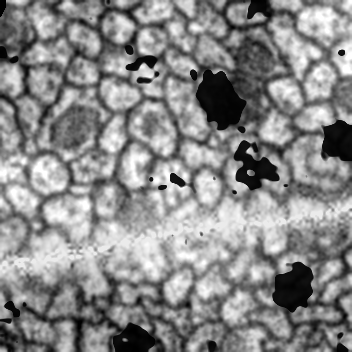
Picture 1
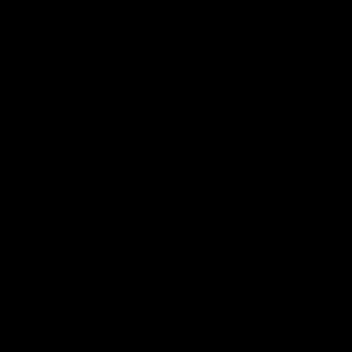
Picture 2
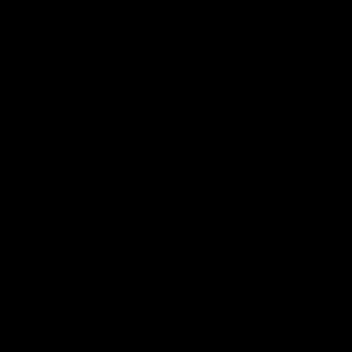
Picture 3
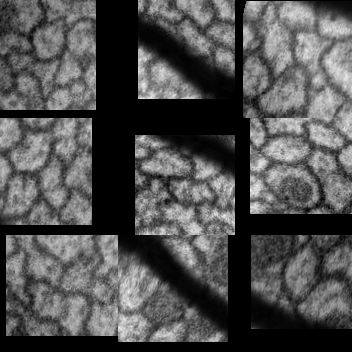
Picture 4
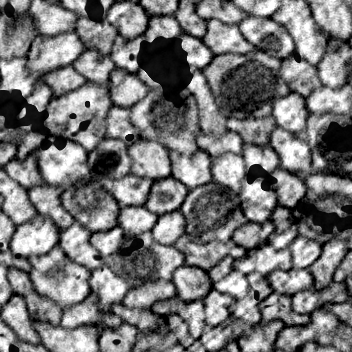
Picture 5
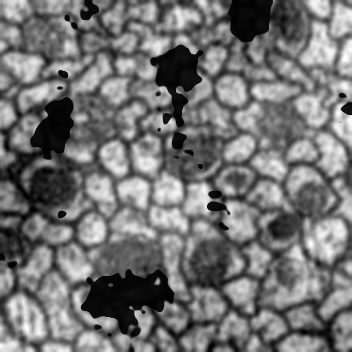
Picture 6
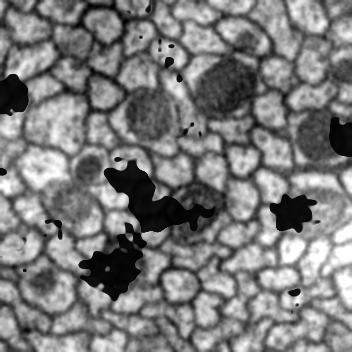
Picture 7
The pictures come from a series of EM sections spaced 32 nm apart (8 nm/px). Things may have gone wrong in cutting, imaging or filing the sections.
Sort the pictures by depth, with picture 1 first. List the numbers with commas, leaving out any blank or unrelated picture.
1, 4, 6, 5, 7

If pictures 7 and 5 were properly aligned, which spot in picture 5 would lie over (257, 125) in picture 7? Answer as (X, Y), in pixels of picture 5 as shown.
(277, 127)

